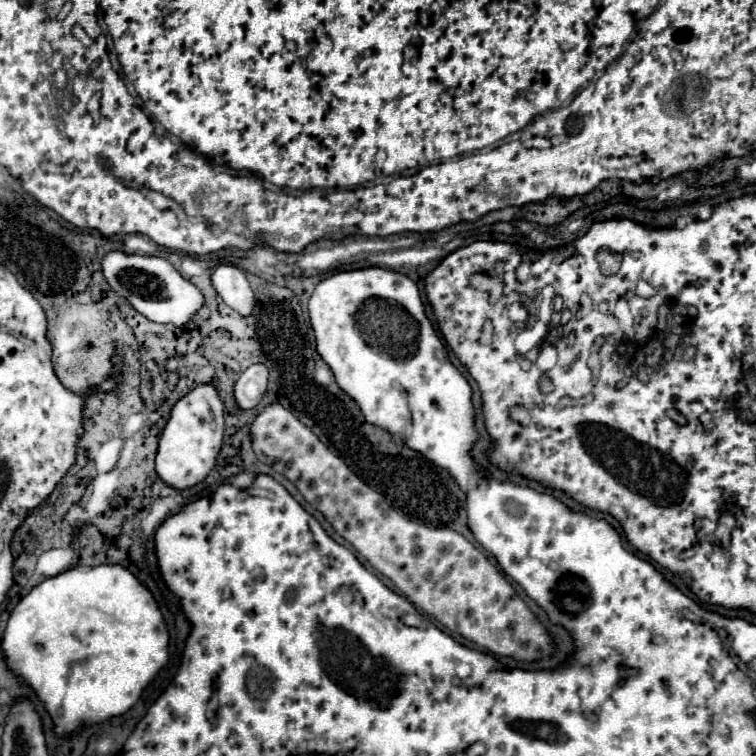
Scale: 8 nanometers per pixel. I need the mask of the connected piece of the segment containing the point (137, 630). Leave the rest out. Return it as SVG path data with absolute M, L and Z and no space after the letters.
M99 565L93 569L67 569L33 587L13 609L3 651L11 669L29 683L53 717L55 733L65 735L81 725L101 723L129 711L141 691L167 663L167 627L151 593L121 565Z

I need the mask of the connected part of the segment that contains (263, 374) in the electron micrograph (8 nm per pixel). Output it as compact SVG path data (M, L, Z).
M257 363L247 367L235 383L235 401L241 410L255 408L267 391L269 371L265 365Z

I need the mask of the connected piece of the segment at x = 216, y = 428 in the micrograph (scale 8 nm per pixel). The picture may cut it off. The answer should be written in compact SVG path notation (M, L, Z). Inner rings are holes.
M201 383L181 397L169 415L169 421L161 433L157 449L157 475L171 487L185 489L207 477L215 465L215 457L223 443L223 403L213 383Z

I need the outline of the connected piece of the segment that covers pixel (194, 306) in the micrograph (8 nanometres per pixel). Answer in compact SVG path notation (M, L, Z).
M117 249L117 251L109 251L101 259L101 269L109 287L115 293L119 293L123 299L127 299L149 321L185 327L189 317L203 305L201 291L193 283L183 279L167 259L129 255Z

